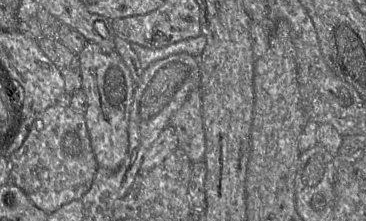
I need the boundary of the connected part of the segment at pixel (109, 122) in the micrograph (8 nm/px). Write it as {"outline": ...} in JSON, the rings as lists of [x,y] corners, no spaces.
{"outline":[[[88,42],[78,56],[82,90],[87,97],[84,116],[97,164],[102,168],[117,170],[129,149],[128,125],[135,83],[116,51],[106,53],[99,45]]]}

